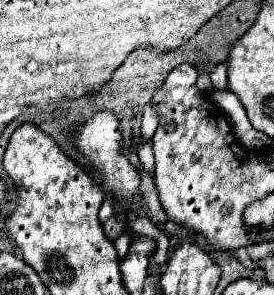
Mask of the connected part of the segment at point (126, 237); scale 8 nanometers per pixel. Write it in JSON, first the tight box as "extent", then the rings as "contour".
{"extent":[114,232,131,261],"contour":[[[124,232],[115,242],[114,246],[118,254],[118,258],[122,261],[127,254],[131,244],[131,236],[128,232]]]}

